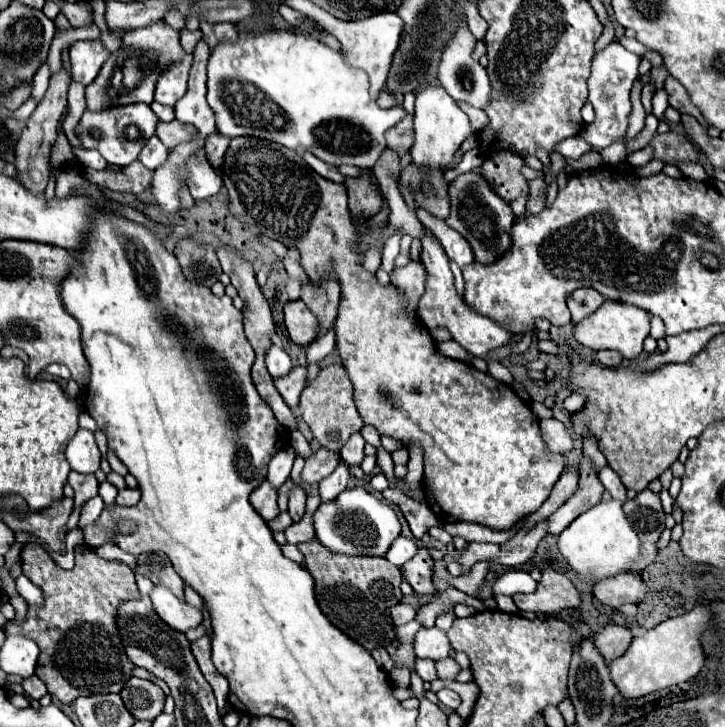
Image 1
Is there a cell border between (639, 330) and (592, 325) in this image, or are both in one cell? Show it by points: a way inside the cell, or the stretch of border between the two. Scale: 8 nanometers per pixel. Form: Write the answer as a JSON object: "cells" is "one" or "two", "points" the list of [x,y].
{"cells":"one","points":[[633,334],[620,326]]}

